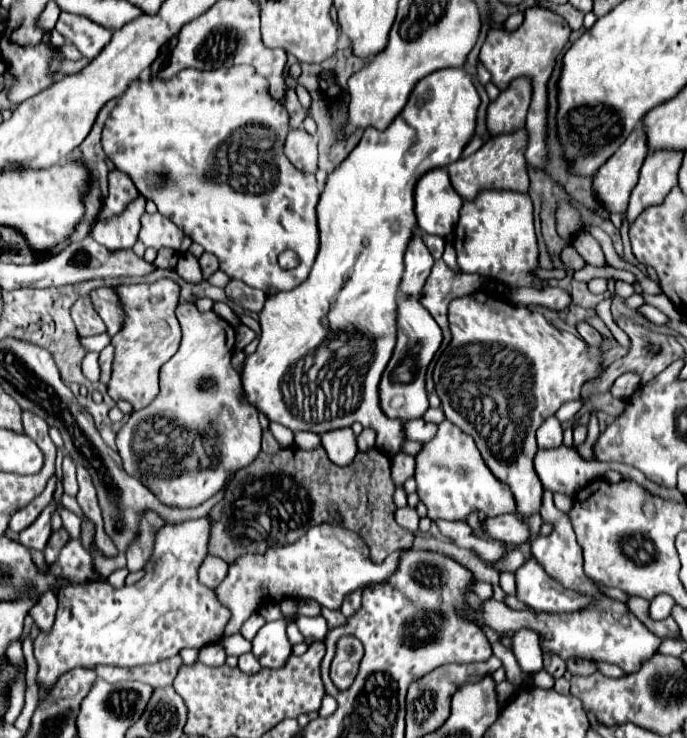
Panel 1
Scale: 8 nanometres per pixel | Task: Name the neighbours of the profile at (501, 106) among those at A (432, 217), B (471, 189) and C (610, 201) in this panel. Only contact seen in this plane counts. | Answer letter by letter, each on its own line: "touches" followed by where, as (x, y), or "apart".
A: apart
B: touches (508, 132)
C: apart

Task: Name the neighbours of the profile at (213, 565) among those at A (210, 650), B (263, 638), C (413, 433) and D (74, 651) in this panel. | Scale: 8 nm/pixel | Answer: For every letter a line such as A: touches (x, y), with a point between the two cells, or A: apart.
A: apart
B: apart
C: apart
D: touches (197, 575)

